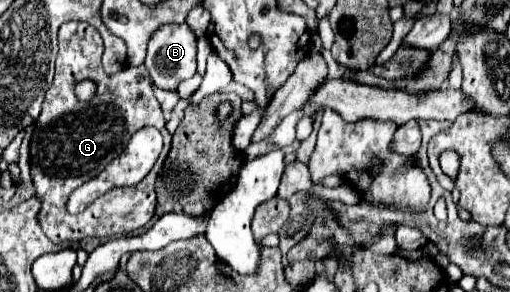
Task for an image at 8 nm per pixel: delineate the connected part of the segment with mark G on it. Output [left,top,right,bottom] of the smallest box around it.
[30,22,172,244]

